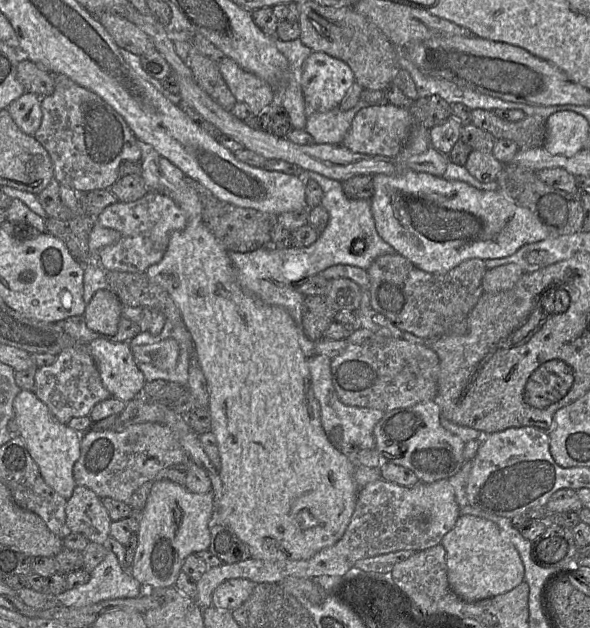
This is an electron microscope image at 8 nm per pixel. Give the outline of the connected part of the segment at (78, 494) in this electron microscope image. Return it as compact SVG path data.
M76 485L66 503L66 524L71 532L104 544L110 536L111 522L101 498L91 489Z

